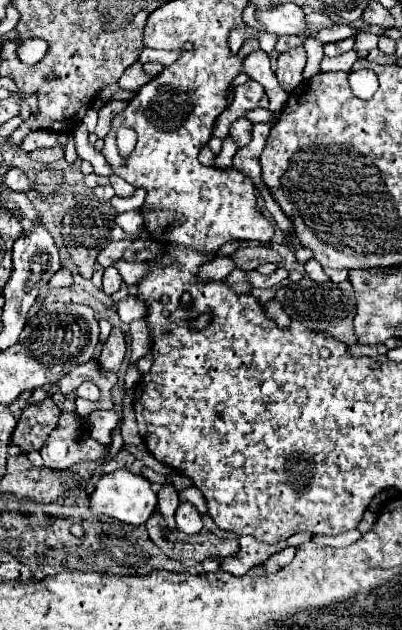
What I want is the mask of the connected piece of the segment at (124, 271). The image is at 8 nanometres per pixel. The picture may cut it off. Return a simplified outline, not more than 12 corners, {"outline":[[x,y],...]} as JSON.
{"outline":[[118,261],[114,267],[120,271],[128,285],[136,285],[148,269],[146,263]]}

